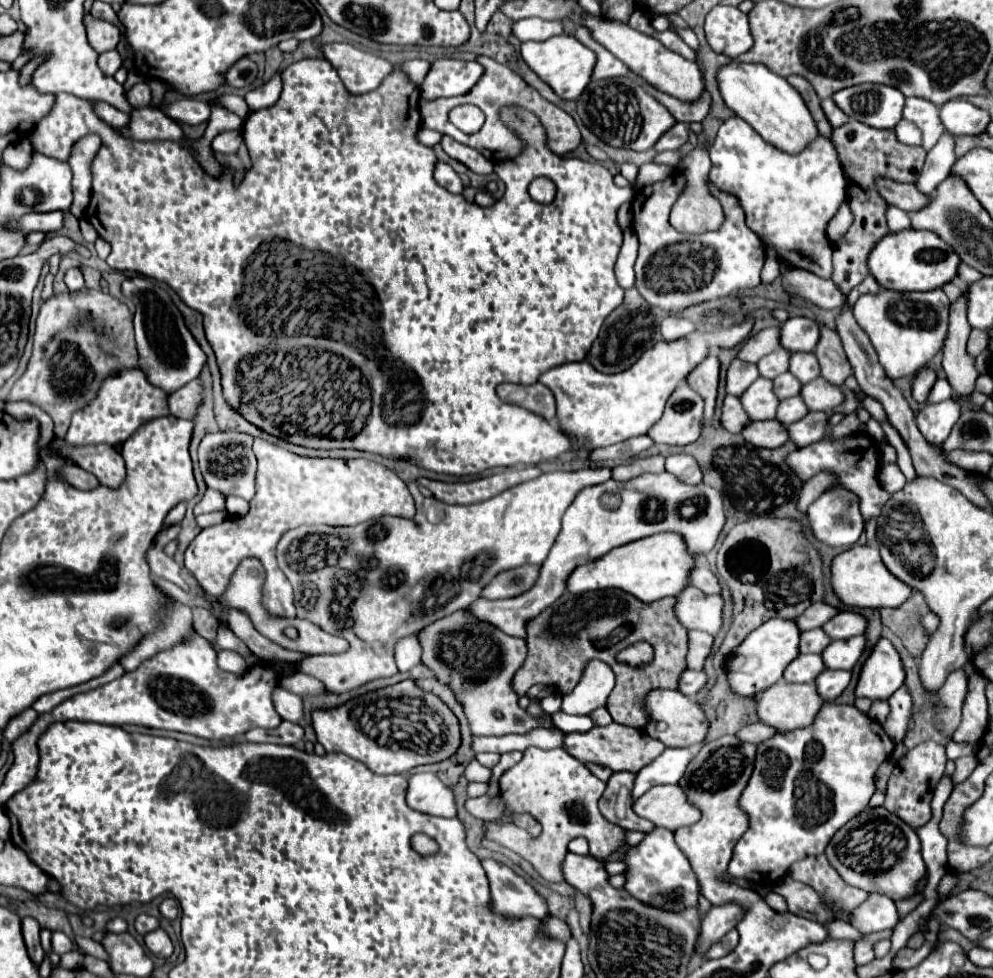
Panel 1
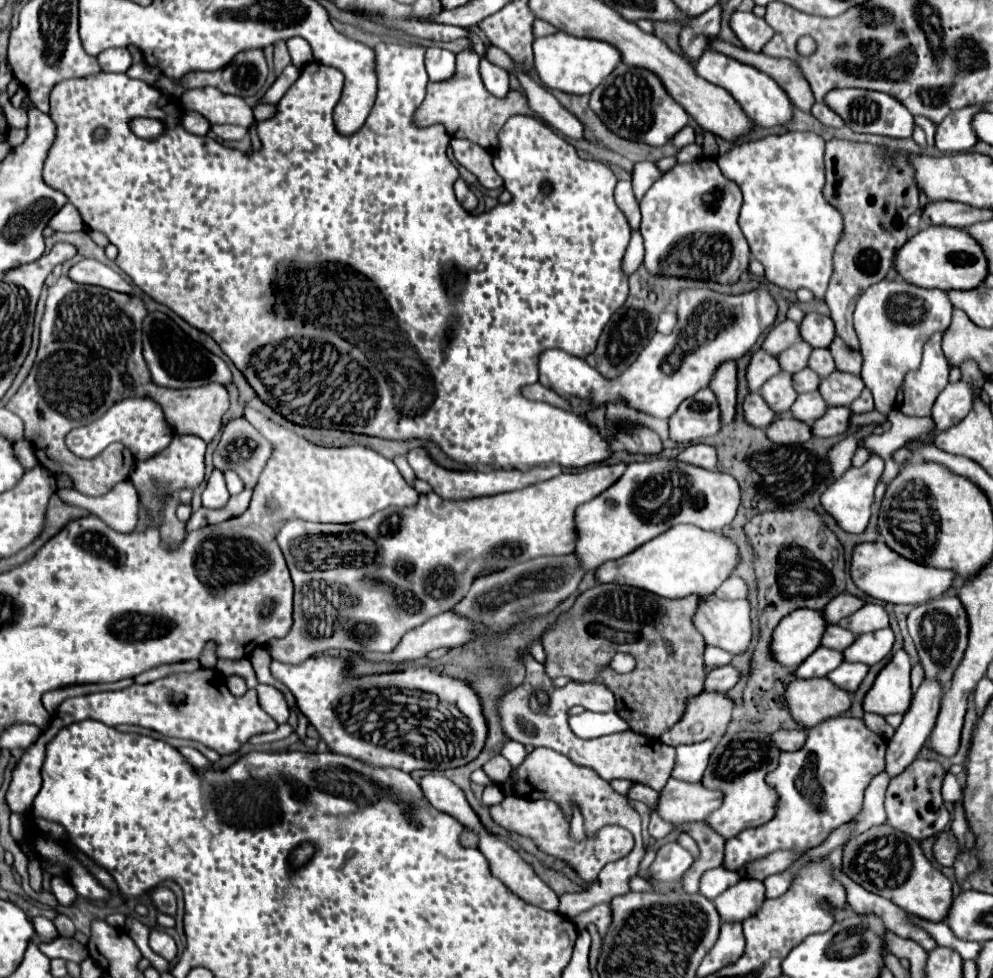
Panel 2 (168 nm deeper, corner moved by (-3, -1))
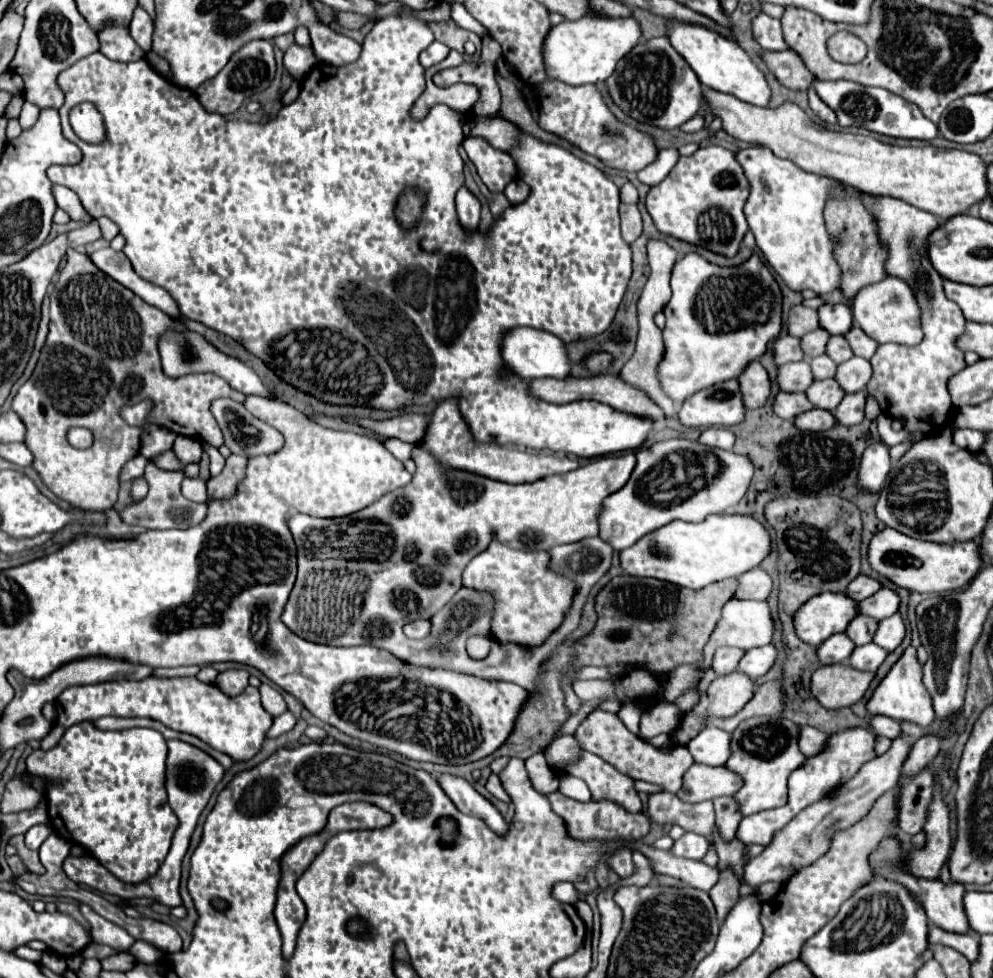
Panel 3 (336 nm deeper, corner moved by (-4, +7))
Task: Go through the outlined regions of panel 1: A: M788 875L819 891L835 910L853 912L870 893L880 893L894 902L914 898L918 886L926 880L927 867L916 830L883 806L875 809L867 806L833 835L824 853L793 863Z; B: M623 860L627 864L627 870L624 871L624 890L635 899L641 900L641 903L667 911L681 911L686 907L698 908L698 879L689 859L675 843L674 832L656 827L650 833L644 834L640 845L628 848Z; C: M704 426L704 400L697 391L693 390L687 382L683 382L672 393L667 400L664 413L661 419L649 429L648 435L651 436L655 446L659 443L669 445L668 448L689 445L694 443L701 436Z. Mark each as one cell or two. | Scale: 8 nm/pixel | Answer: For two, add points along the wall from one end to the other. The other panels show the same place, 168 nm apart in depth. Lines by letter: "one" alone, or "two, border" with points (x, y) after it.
A: two, border (824, 853), (834, 870), (845, 881), (869, 893)
B: one
C: one

